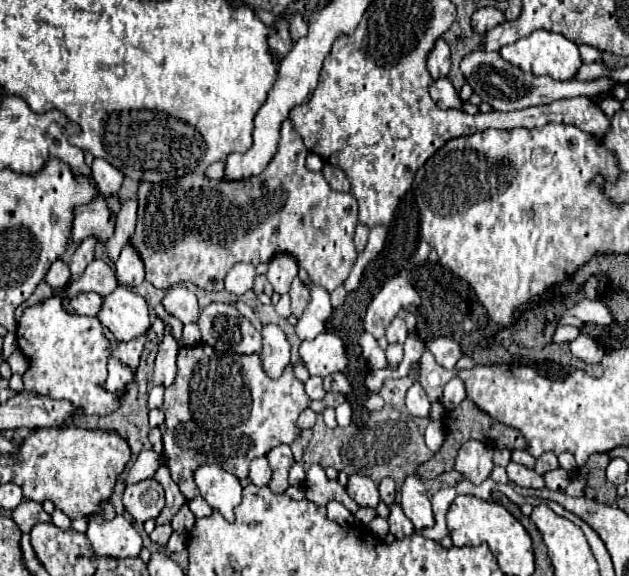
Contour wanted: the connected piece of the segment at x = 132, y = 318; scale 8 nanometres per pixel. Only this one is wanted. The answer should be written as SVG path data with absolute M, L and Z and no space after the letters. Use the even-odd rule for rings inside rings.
M117 287L111 295L103 297L97 319L119 341L131 341L149 331L149 307L143 297L135 295L127 287Z

